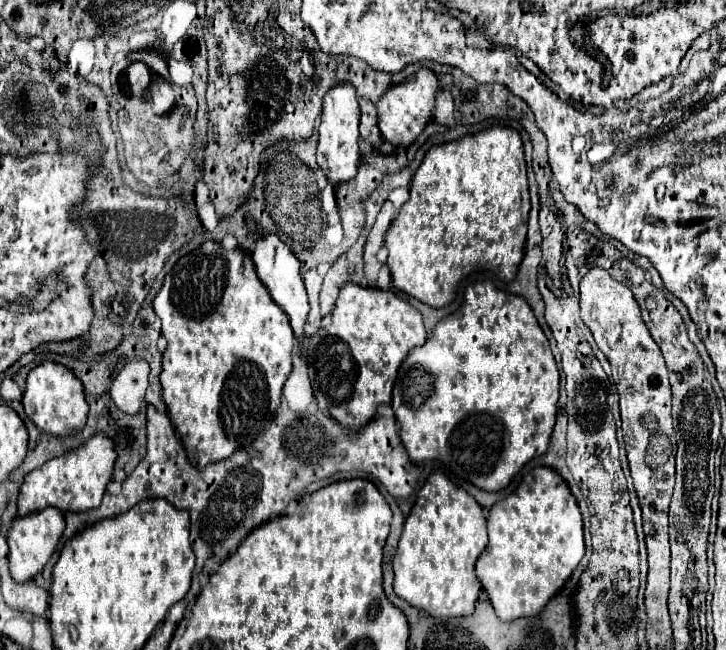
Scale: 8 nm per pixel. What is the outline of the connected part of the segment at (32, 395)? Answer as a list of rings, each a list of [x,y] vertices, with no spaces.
[[[43,362],[37,368],[33,368],[27,376],[27,388],[23,392],[23,406],[25,406],[25,414],[33,420],[33,424],[51,436],[69,436],[79,432],[85,422],[87,422],[87,402],[85,402],[85,394],[83,394],[83,386],[79,386],[79,378],[75,378],[75,374],[71,374],[71,370],[67,370],[65,366],[57,364],[57,362]]]

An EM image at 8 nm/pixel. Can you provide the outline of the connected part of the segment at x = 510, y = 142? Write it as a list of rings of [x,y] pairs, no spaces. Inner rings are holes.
[[[489,128],[489,130],[483,130],[483,132],[477,132],[473,136],[465,136],[461,140],[455,140],[455,142],[445,142],[445,144],[439,144],[439,146],[433,146],[421,166],[417,168],[415,176],[413,176],[413,182],[411,182],[411,198],[401,206],[399,210],[399,216],[393,220],[391,228],[389,228],[389,234],[385,238],[385,248],[389,252],[387,256],[387,266],[391,270],[391,280],[393,280],[393,286],[413,298],[417,298],[419,302],[427,304],[427,306],[433,306],[433,308],[443,308],[447,306],[449,302],[455,300],[455,294],[457,294],[457,286],[459,286],[459,280],[473,272],[473,270],[479,270],[479,268],[489,268],[493,270],[503,282],[511,282],[517,274],[517,268],[523,260],[523,246],[525,246],[525,236],[527,236],[527,228],[525,228],[525,222],[527,222],[527,216],[529,216],[529,188],[527,188],[527,170],[525,170],[525,158],[523,158],[523,144],[521,144],[521,136],[517,130],[513,128]]]

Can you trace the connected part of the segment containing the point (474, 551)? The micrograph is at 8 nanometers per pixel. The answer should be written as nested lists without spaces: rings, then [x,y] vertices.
[[[441,470],[433,472],[417,494],[393,558],[395,594],[433,618],[471,616],[481,592],[473,566],[485,546],[487,526],[483,508]]]

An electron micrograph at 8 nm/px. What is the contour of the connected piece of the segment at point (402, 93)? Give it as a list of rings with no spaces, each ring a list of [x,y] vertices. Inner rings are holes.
[[[421,68],[417,74],[409,76],[405,82],[389,88],[381,100],[377,102],[379,108],[379,130],[381,136],[391,142],[393,146],[409,146],[415,142],[415,138],[423,132],[425,124],[433,116],[435,108],[435,94],[439,90],[437,76],[429,68]]]

